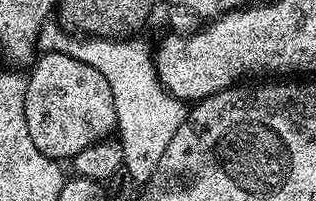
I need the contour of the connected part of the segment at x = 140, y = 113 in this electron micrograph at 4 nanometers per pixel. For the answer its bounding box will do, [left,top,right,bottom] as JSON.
[37,21,187,185]

